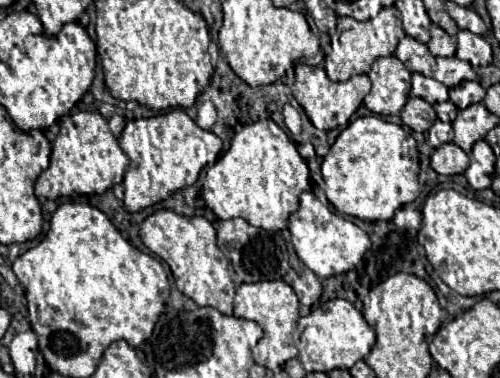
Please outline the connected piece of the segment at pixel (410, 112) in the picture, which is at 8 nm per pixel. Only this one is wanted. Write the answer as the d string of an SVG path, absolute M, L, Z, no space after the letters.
M411 96L401 110L401 120L405 126L409 126L415 132L427 132L431 124L437 120L437 114L429 102Z

